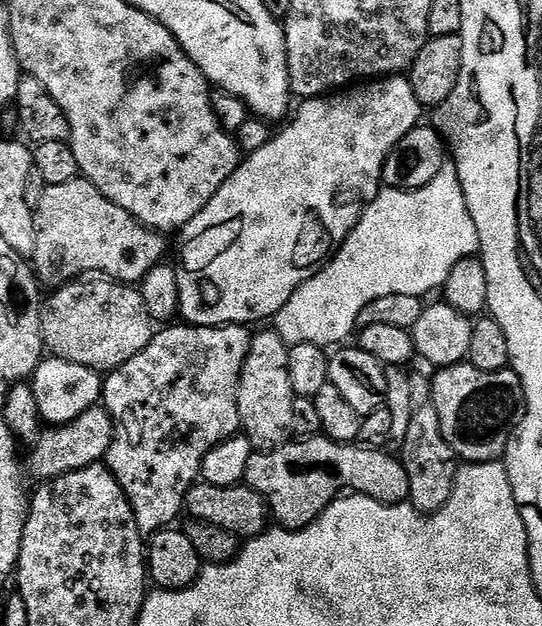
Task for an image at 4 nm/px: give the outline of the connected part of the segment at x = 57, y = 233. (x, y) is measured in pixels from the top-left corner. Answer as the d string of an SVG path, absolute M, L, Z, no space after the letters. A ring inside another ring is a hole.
M83 178L62 182L62 186L47 186L38 206L34 210L34 254L30 257L34 275L41 285L55 290L61 284L75 281L83 272L96 272L101 277L122 284L139 285L144 275L157 268L165 259L168 244L163 235L152 228L146 228L122 206L110 202L94 185Z

